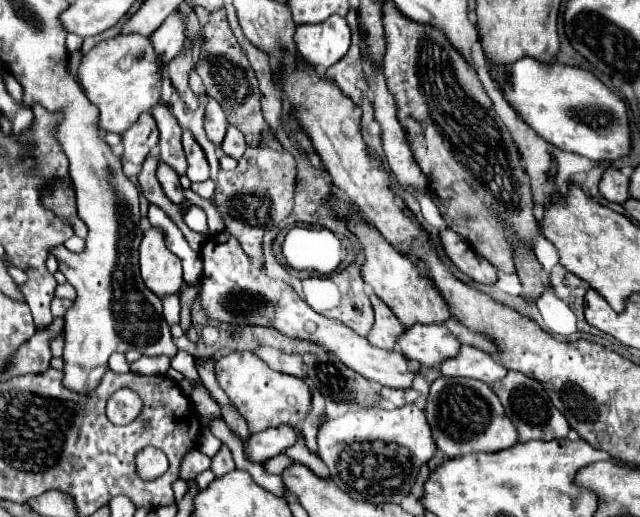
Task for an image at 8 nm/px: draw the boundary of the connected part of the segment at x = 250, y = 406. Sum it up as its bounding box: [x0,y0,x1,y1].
[215,351,311,433]

